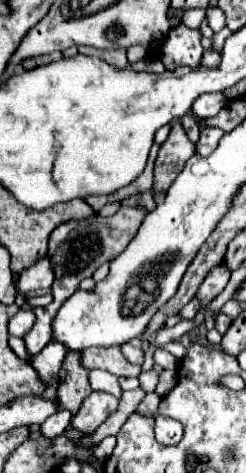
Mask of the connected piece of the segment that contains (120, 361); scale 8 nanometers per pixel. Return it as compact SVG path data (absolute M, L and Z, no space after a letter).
M90 347L82 351L82 363L86 369L104 369L116 377L138 377L140 365L132 365L120 351L120 347Z

